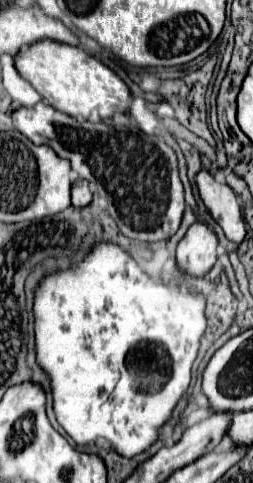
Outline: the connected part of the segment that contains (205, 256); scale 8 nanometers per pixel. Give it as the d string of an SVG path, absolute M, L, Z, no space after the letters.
M194 222L178 244L176 250L178 268L192 276L204 276L214 266L216 254L218 254L216 232L204 222Z

